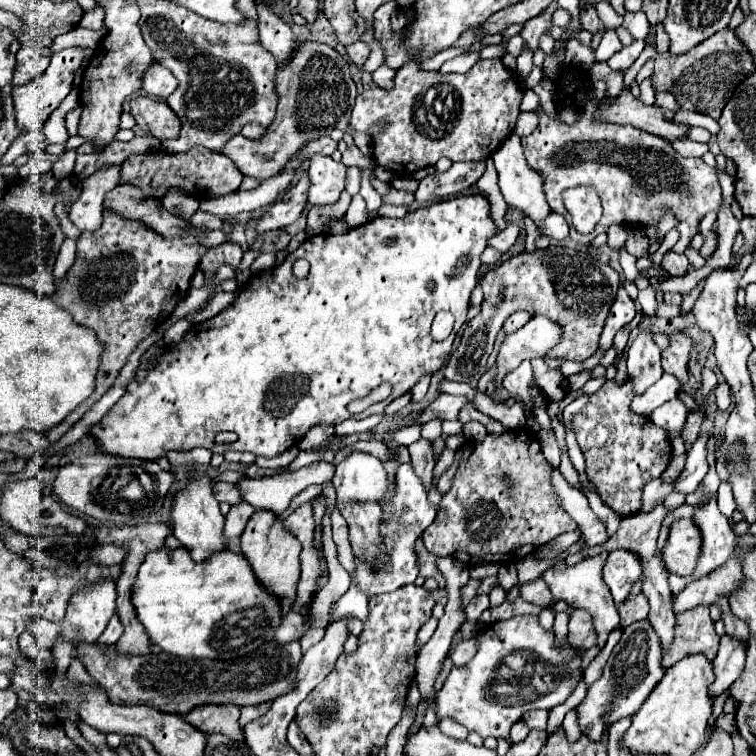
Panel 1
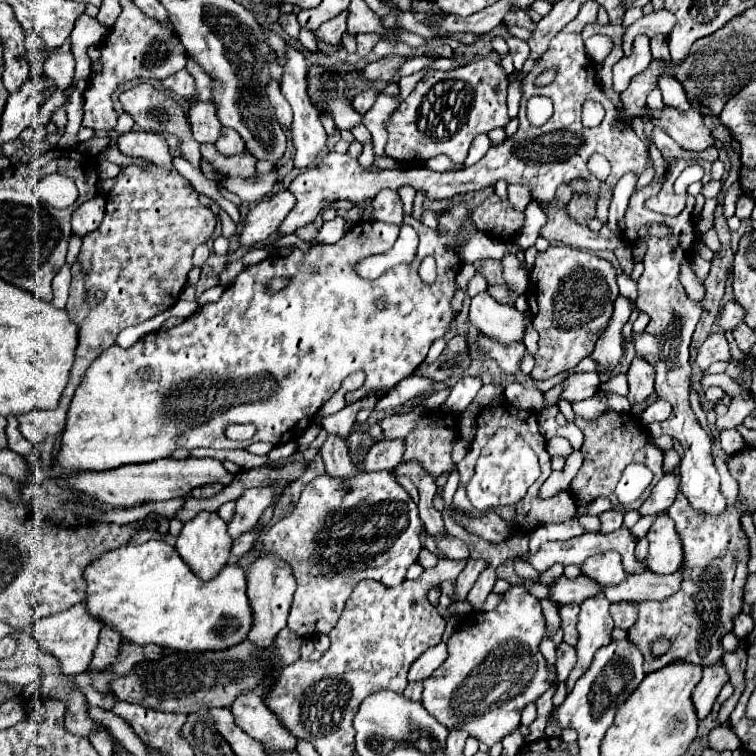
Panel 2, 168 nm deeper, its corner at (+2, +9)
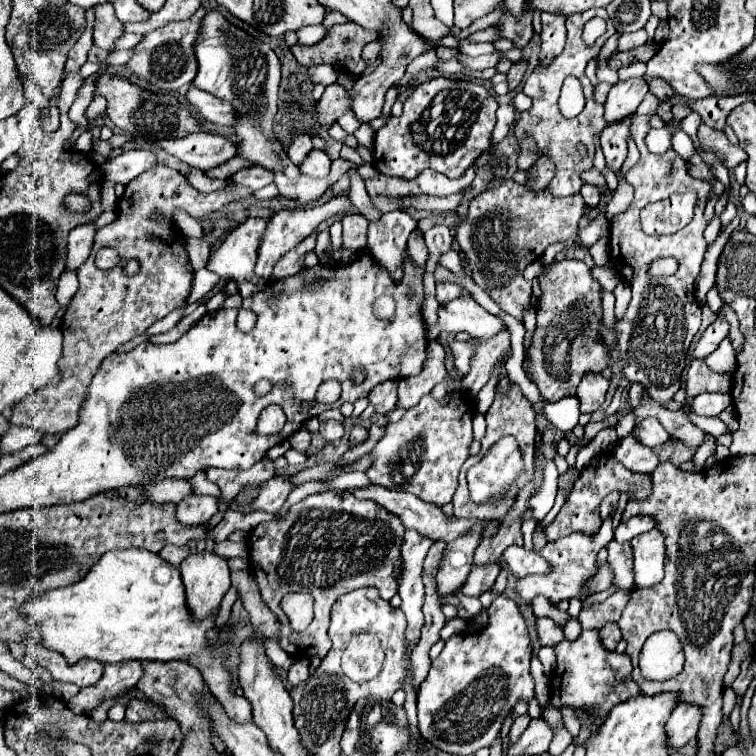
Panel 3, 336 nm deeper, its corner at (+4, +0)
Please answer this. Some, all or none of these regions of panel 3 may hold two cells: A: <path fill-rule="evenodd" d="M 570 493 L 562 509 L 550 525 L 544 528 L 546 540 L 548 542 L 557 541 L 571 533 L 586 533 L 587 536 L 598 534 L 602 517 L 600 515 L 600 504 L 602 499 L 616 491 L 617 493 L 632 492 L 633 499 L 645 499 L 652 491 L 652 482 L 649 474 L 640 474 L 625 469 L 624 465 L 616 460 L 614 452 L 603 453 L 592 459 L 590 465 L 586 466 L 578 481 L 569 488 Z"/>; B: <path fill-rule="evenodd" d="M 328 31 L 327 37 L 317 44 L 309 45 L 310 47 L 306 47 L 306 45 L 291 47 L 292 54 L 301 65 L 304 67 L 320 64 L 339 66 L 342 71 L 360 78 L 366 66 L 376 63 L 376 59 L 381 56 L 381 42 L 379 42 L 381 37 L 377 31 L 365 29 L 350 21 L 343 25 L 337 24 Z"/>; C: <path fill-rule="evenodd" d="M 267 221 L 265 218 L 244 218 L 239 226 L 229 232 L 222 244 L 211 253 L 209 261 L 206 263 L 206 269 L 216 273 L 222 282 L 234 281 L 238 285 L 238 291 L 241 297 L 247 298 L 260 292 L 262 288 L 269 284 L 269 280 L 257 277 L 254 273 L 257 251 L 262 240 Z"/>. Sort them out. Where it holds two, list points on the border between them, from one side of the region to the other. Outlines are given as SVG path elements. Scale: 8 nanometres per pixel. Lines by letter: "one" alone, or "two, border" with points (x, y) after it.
A: one
B: two, border (378, 41), (370, 41), (362, 48), (360, 55), (366, 65)
C: one

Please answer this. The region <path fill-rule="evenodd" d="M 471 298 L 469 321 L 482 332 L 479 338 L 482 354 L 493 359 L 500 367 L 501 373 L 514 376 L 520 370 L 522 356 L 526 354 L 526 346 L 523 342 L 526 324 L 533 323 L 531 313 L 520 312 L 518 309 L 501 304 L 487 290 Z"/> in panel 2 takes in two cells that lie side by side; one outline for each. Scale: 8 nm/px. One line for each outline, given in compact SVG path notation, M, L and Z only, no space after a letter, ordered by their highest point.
M487 290L471 298L469 321L478 331L499 344L524 342L526 324L533 323L531 313L501 304Z
M486 335L479 338L481 352L493 359L501 369L501 373L514 376L520 370L522 356L526 354L524 343L499 344Z

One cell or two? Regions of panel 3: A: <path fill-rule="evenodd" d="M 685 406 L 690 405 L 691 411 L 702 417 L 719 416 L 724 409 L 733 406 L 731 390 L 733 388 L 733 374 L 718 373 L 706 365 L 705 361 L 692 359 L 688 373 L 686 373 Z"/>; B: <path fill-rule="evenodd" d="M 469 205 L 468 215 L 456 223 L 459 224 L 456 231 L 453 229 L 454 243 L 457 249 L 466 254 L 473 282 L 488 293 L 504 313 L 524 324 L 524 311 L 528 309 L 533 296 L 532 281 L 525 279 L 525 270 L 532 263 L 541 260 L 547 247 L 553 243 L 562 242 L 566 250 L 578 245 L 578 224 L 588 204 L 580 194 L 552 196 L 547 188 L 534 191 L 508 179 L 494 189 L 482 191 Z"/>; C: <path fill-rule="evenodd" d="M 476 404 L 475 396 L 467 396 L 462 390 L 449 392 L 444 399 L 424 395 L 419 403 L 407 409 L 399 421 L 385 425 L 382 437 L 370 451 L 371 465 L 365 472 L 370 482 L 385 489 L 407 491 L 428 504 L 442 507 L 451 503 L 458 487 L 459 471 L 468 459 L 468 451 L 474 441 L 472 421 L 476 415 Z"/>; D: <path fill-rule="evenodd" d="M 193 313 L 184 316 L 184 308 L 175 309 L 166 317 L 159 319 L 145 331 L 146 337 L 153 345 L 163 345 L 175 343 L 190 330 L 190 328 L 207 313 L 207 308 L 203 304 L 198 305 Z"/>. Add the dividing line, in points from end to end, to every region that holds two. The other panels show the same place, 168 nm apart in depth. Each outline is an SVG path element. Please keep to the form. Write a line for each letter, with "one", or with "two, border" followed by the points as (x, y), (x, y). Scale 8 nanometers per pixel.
A: two, border (730, 392), (702, 391), (690, 401)
B: one
C: one
D: two, border (184, 316), (166, 332), (152, 335), (149, 338)

